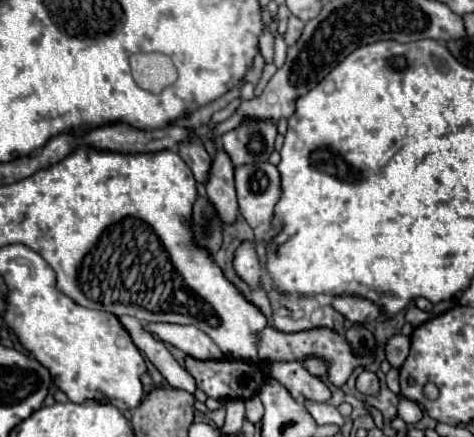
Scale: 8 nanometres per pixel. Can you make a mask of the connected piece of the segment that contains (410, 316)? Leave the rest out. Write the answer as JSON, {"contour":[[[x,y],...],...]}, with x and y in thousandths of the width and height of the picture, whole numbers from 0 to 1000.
{"contour":[[[865,700],[854,714],[854,732],[865,739],[873,751],[905,735],[914,728],[914,719],[897,714],[878,700]]]}

